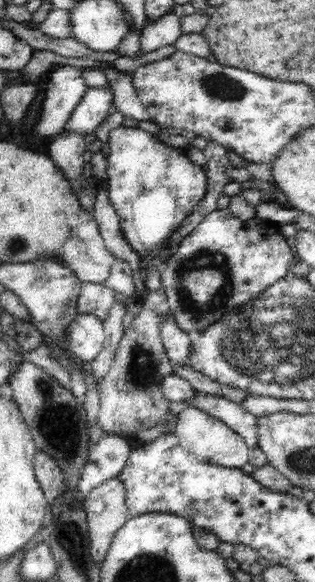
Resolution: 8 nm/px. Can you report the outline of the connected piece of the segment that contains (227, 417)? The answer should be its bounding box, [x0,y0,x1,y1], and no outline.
[186,390,259,449]

